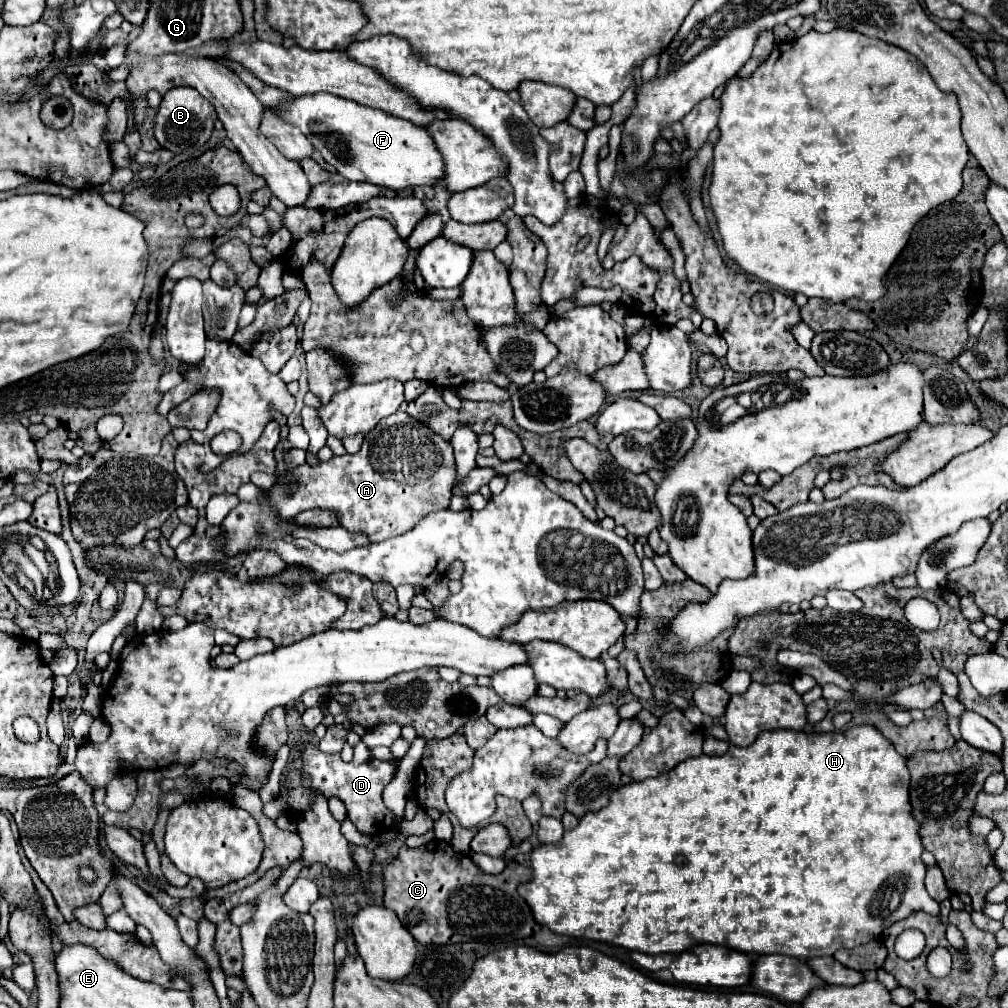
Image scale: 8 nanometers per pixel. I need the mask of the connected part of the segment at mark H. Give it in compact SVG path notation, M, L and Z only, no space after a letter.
M864 724L834 734L808 734L796 730L762 732L748 748L730 744L728 752L722 756L702 754L698 758L688 758L666 774L620 786L610 794L608 806L580 818L576 828L564 832L562 842L542 844L532 850L530 862L534 876L518 888L518 894L528 902L534 920L538 924L546 924L556 934L604 940L608 944L646 954L674 954L688 950L690 946L698 946L698 942L714 942L744 954L786 954L806 960L816 956L834 956L840 948L868 944L878 938L884 928L916 910L924 910L932 916L940 914L940 904L932 900L924 888L926 866L920 858L924 846L918 834L918 822L910 812L908 786L910 772L906 760L874 726Z

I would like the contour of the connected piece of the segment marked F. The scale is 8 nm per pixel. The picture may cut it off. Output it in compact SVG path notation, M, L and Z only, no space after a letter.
M330 94L294 98L292 102L276 106L274 112L300 128L312 146L322 152L322 158L348 180L406 190L414 186L434 186L446 176L442 154L434 146L428 130L410 120L394 118L382 110L358 106L356 102Z

